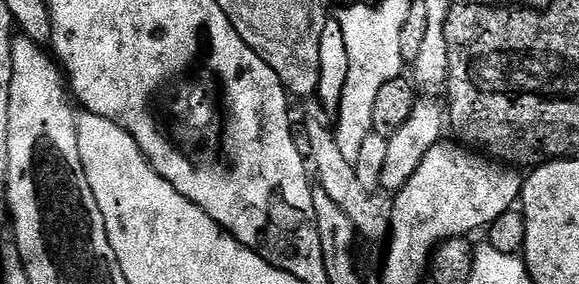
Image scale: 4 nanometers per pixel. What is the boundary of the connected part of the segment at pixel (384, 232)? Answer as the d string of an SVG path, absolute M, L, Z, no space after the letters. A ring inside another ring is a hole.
M320 117L307 118L306 124L312 152L310 161L314 166L314 177L318 185L318 180L320 180L319 188L326 195L330 195L330 199L334 199L334 203L338 203L338 207L342 207L346 215L350 215L350 223L354 223L357 234L363 240L365 237L368 241L383 242L390 232L389 210L385 206L383 209L378 202L372 201L373 194L366 187L362 187L356 174L355 164L344 158L342 151L338 148L333 126L329 122L327 125ZM314 164L316 164L316 169Z

